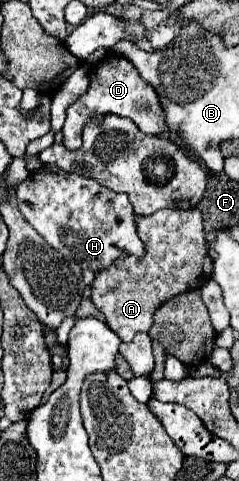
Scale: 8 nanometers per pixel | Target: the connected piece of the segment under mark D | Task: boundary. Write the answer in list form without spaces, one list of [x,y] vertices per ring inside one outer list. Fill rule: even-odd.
[[[107,55],[107,59],[103,59],[99,65],[89,69],[91,75],[91,87],[89,91],[79,97],[69,109],[67,109],[67,119],[65,125],[61,129],[63,133],[63,145],[71,151],[81,147],[81,133],[83,133],[83,123],[87,119],[91,119],[95,113],[117,113],[123,117],[129,117],[143,133],[151,133],[151,135],[161,135],[167,133],[165,127],[165,115],[159,109],[159,99],[157,93],[151,85],[147,85],[139,73],[135,71],[135,67],[117,55]]]

